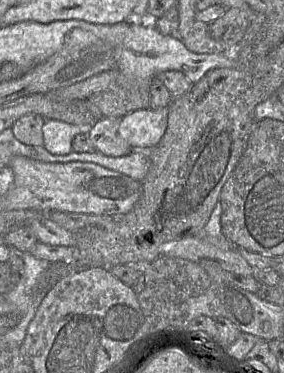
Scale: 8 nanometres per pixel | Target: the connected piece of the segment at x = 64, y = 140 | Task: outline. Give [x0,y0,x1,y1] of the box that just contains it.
[42,119,90,155]

